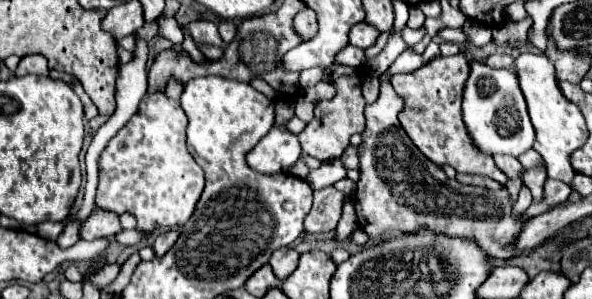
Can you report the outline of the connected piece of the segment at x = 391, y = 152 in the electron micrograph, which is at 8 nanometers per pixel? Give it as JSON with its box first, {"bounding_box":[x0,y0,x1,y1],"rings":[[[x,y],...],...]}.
{"bounding_box":[352,82,526,260],"rings":[[[390,82],[380,84],[380,96],[376,102],[366,106],[366,128],[362,132],[360,144],[360,180],[358,190],[352,198],[358,214],[358,226],[370,238],[382,238],[388,232],[414,232],[418,228],[430,228],[440,234],[474,238],[482,250],[500,260],[510,260],[520,256],[522,252],[514,248],[514,242],[526,222],[522,216],[512,214],[512,200],[508,196],[506,186],[498,192],[478,186],[464,186],[458,180],[450,180],[440,166],[432,164],[422,152],[414,146],[414,142],[406,136],[398,122],[398,114],[404,110],[404,100],[396,94]]]}

